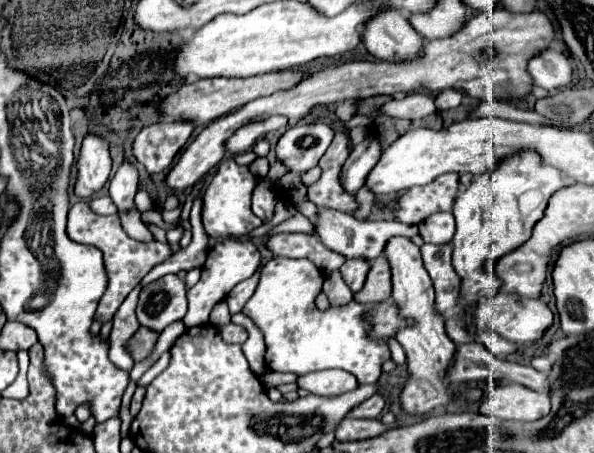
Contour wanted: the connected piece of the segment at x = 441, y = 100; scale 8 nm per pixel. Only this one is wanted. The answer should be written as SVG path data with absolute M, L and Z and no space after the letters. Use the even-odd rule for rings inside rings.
M444 89L444 91L440 91L440 93L436 95L434 101L436 101L436 109L438 109L438 111L454 109L454 107L460 105L460 101L462 101L462 93L456 91L456 89Z

